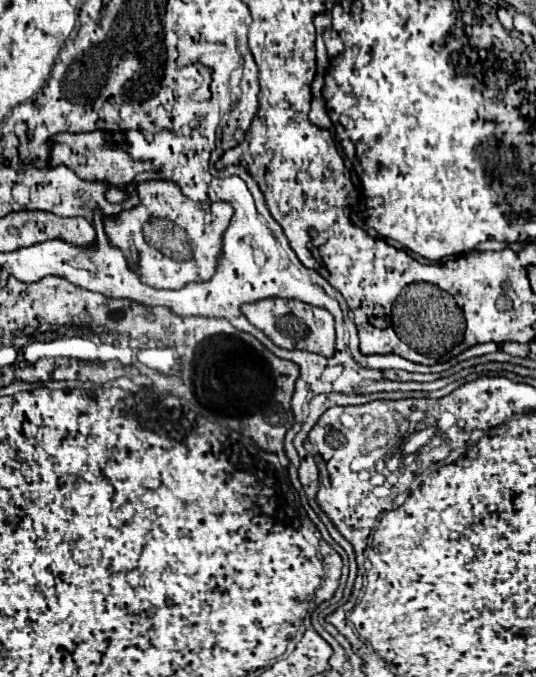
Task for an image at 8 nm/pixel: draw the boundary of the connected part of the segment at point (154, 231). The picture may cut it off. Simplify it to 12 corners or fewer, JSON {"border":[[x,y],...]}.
{"border":[[172,182],[140,204],[106,234],[152,288],[208,282],[232,220]]}

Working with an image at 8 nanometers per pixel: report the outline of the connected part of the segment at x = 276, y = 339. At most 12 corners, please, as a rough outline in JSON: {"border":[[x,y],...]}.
{"border":[[298,300],[242,312],[280,348],[336,352],[334,318]]}

